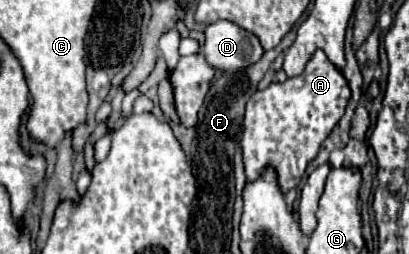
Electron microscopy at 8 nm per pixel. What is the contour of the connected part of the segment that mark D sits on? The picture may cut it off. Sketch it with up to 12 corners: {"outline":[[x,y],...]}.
{"outline":[[227,19],[207,25],[203,55],[237,71],[265,53],[255,33]]}

